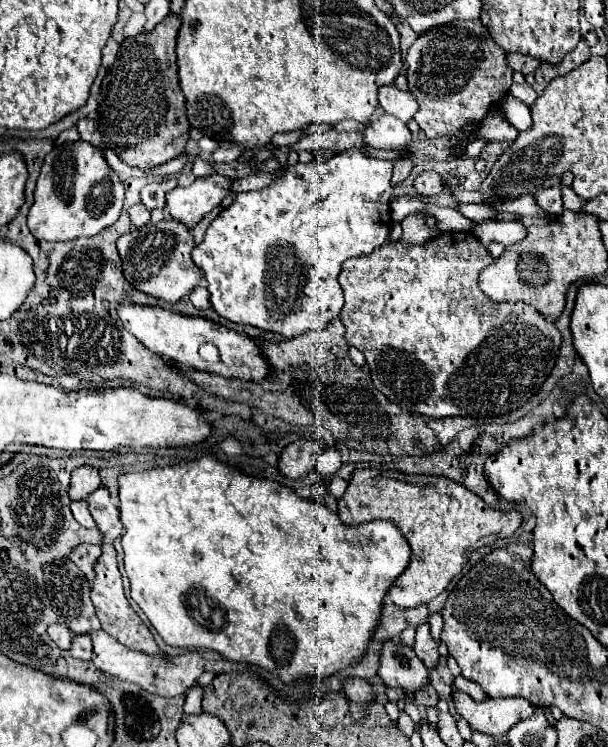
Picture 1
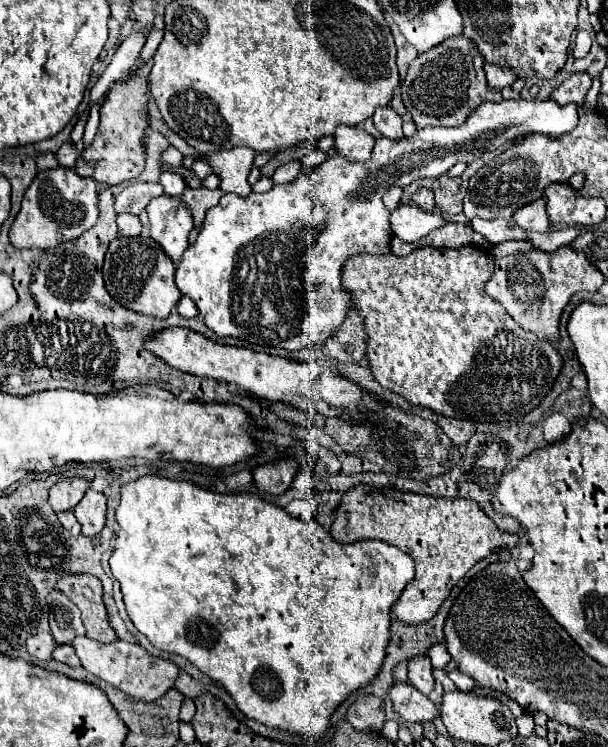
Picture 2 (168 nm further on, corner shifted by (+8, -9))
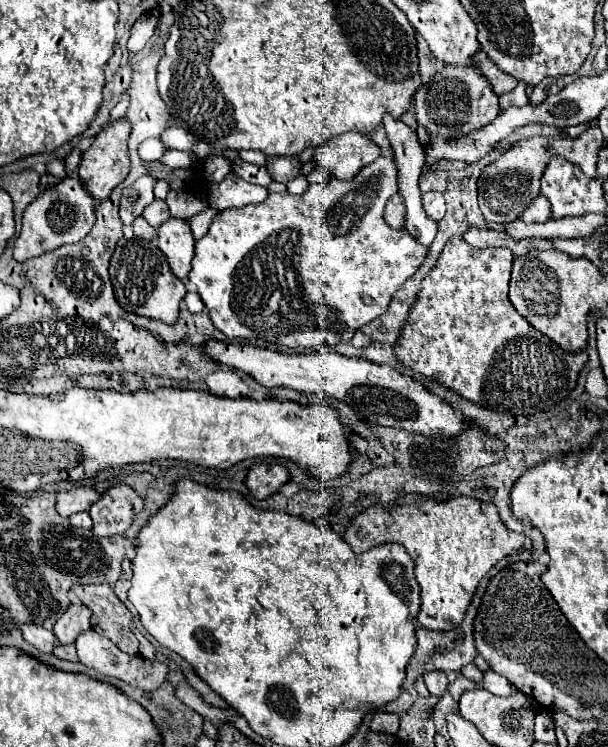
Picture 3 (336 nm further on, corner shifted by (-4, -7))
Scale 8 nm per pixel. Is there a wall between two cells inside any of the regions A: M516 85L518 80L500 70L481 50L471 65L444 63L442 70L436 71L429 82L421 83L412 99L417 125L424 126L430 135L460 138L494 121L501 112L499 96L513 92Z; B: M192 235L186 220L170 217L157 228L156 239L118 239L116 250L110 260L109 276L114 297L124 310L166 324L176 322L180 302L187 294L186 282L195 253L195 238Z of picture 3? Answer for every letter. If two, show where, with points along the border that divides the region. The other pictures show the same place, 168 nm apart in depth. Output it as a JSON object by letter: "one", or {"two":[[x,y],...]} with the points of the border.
{"A":{"two":[[476,62],[490,83],[491,89],[498,96]]},"B":{"two":[[156,239],[157,247],[164,254],[171,271],[185,282]]}}

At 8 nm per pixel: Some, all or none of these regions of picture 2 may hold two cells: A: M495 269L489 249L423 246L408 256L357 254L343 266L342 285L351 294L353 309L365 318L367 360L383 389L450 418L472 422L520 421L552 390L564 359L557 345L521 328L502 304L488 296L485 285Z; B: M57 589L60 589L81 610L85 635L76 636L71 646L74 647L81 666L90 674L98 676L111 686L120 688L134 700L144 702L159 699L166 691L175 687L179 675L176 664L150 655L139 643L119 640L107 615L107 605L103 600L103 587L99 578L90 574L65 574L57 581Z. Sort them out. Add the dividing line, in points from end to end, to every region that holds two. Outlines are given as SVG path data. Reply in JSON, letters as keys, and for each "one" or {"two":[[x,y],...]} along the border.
{"A":"one","B":{"two":[[84,635],[104,643],[118,639]]}}

